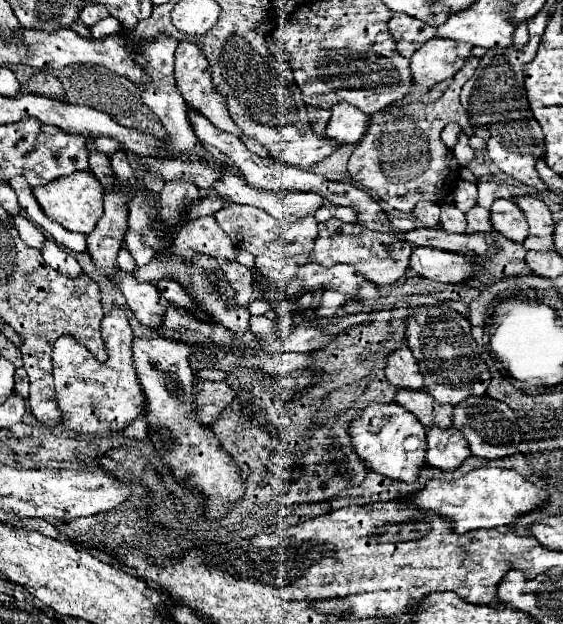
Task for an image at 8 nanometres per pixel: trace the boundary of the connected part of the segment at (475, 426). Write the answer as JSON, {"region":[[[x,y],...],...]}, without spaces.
{"region":[[[487,395],[483,397],[469,397],[461,405],[455,407],[453,415],[453,427],[461,429],[465,439],[469,441],[471,453],[475,457],[485,457],[485,459],[499,459],[499,457],[509,457],[519,451],[519,443],[523,441],[521,429],[517,425],[517,417],[511,411],[511,407],[503,401],[489,399]]]}

